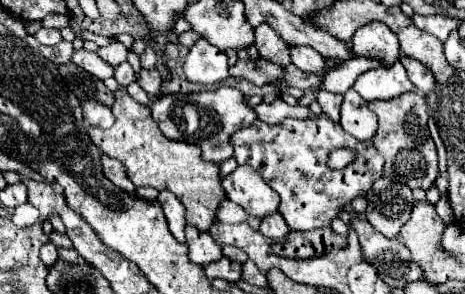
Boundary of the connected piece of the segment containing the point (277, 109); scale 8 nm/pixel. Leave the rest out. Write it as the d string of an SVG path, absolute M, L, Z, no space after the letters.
M280 96L272 102L272 104L266 104L266 102L260 102L256 108L254 108L258 120L274 126L278 122L282 122L284 118L298 118L298 120L306 120L308 114L310 114L310 108L304 108L304 106L290 106L286 104Z

